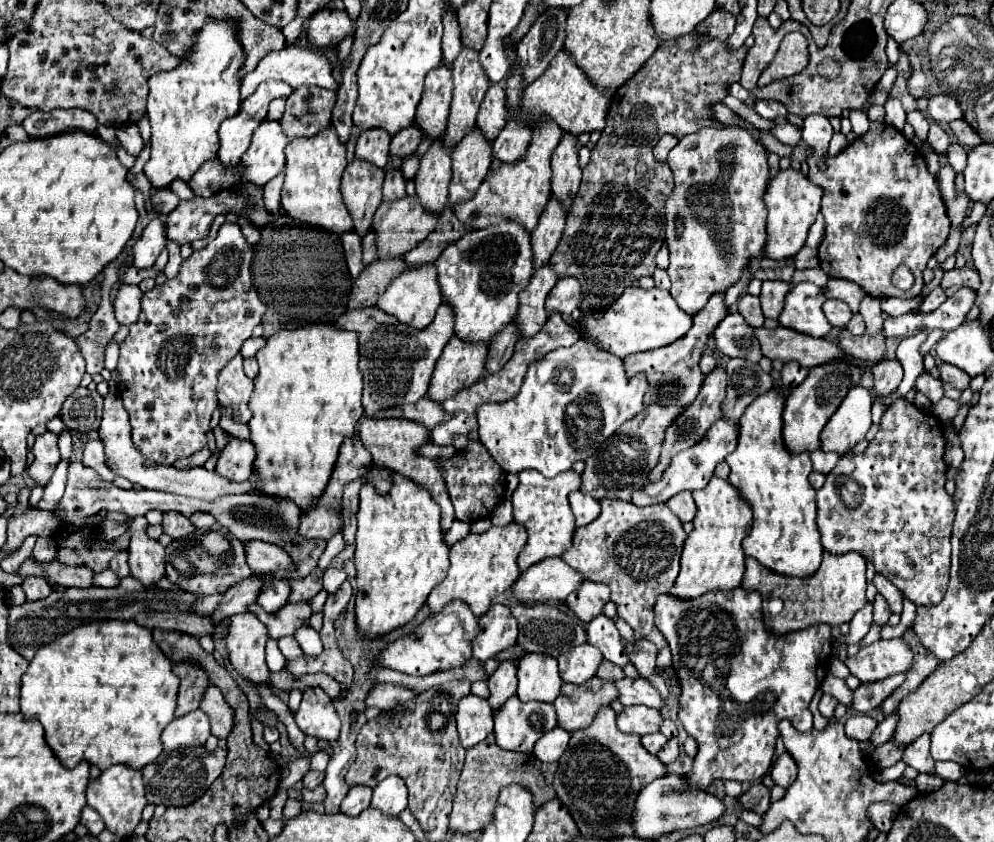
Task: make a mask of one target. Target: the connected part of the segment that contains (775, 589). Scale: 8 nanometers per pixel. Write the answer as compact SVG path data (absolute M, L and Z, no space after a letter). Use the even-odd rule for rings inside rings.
M824 551L824 559L816 575L810 579L792 579L780 577L760 567L756 559L746 559L746 573L742 577L740 587L746 591L758 591L762 595L762 613L764 613L764 627L772 635L786 635L792 631L802 631L812 625L826 623L830 627L850 623L854 613L866 605L866 559L856 553L848 555L828 555ZM772 599L780 599L784 603L778 615L770 615L766 605Z

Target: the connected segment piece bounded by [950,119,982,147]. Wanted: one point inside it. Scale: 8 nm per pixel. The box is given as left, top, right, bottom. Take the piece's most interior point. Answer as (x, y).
(964, 133)

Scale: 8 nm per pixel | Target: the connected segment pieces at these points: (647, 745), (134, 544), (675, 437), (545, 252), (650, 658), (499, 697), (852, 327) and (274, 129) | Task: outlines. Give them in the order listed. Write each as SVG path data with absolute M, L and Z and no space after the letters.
M650 733L650 735L644 735L644 737L642 737L644 749L646 749L648 753L652 753L652 755L656 755L656 753L664 747L666 741L668 741L668 739L666 739L662 733Z
M132 517L128 521L132 533L128 547L130 575L138 579L144 587L152 587L166 575L164 547L146 535L148 521L144 517Z
M716 367L710 375L706 375L704 385L702 385L702 389L700 389L700 393L698 393L698 397L696 397L696 403L692 403L692 407L684 409L684 413L680 415L680 419L676 419L676 423L672 423L672 427L668 427L666 439L664 439L664 445L662 445L660 461L658 461L658 465L656 465L656 467L650 471L650 475L648 475L648 479L650 479L652 483L662 477L664 469L670 465L670 461L672 461L672 457L674 457L676 453L680 453L680 451L684 451L684 449L696 445L696 443L706 435L706 431L710 429L710 425L716 423L718 419L722 419L722 407L720 407L720 405L722 405L724 399L726 399L726 373L724 373L724 369Z
M550 199L544 215L540 217L540 223L538 227L532 231L532 263L534 263L534 269L540 269L544 267L560 237L562 237L562 231L564 231L564 213L560 211L560 205L556 203L556 199Z
M640 639L634 645L634 651L630 653L630 661L636 665L636 669L640 671L640 675L644 679L648 679L660 691L660 695L664 695L664 699L666 699L670 695L668 685L666 685L666 681L660 675L654 673L654 669L656 669L656 651L658 649L656 649L656 645L652 641Z
M504 661L500 667L490 675L488 687L490 687L490 707L492 711L498 711L512 695L516 695L516 663L518 661Z
M860 313L852 315L852 319L850 319L850 323L848 323L846 329L848 329L852 335L864 335L864 333L866 333L866 327L864 327L862 315L860 315Z
M266 121L256 129L256 137L248 151L242 155L242 179L240 185L254 183L264 187L284 169L284 149L288 139L284 139L278 121Z

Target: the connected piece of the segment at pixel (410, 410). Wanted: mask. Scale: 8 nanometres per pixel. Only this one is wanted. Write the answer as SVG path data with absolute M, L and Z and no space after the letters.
M420 399L420 403L414 405L406 405L404 409L404 417L410 421L416 421L420 425L424 425L428 431L434 429L434 425L442 423L446 419L446 411L440 405L434 405L430 399Z

